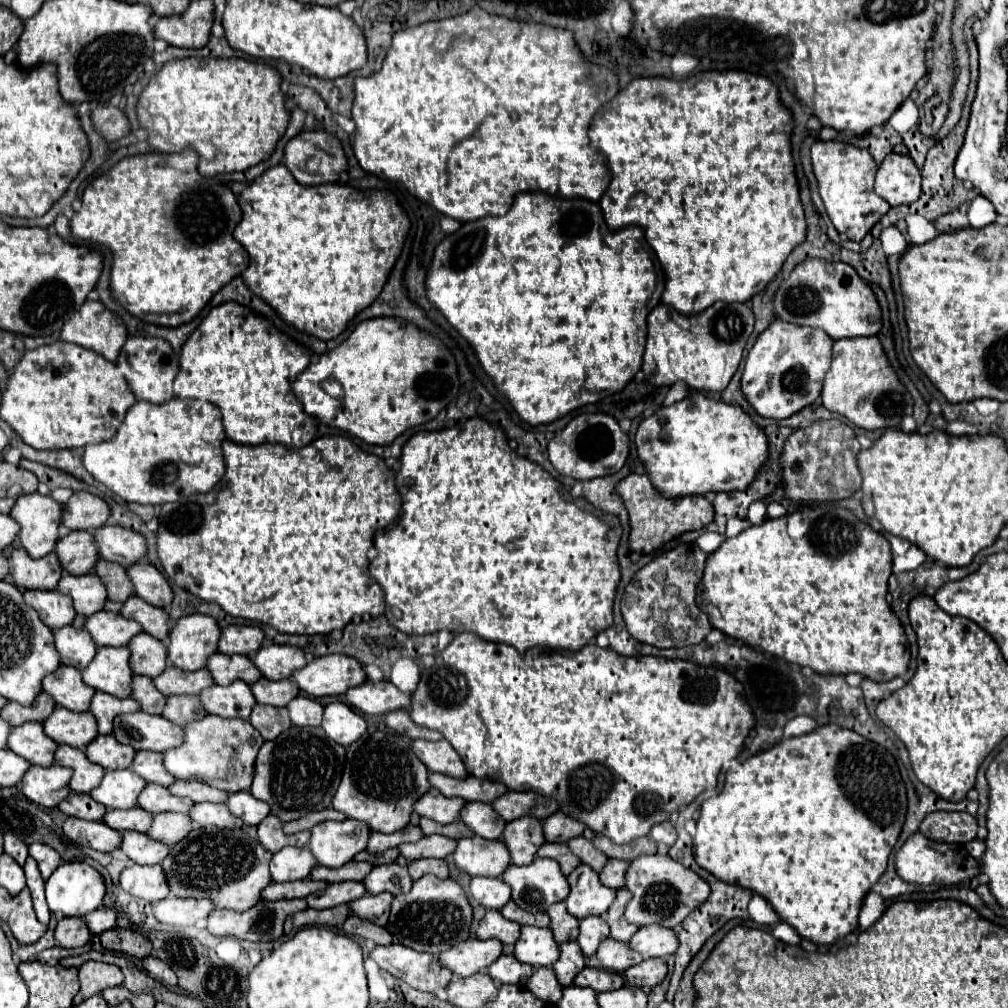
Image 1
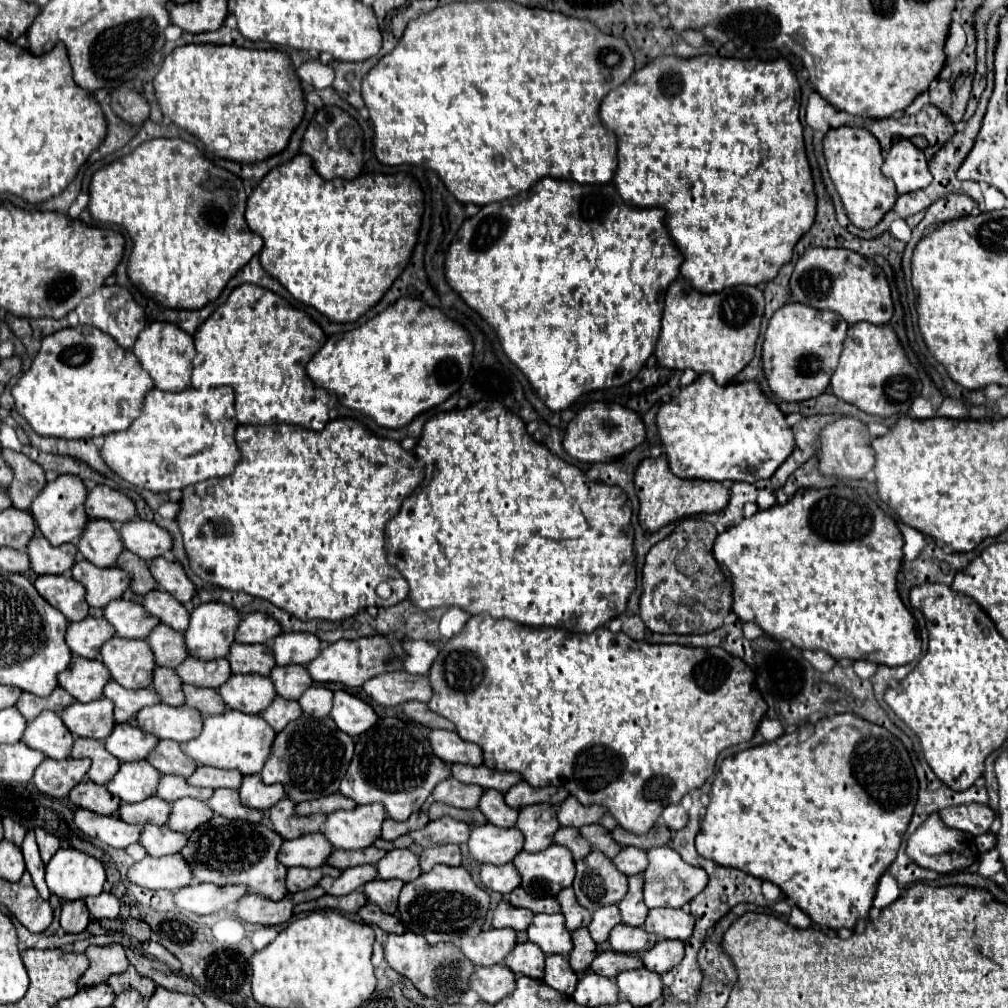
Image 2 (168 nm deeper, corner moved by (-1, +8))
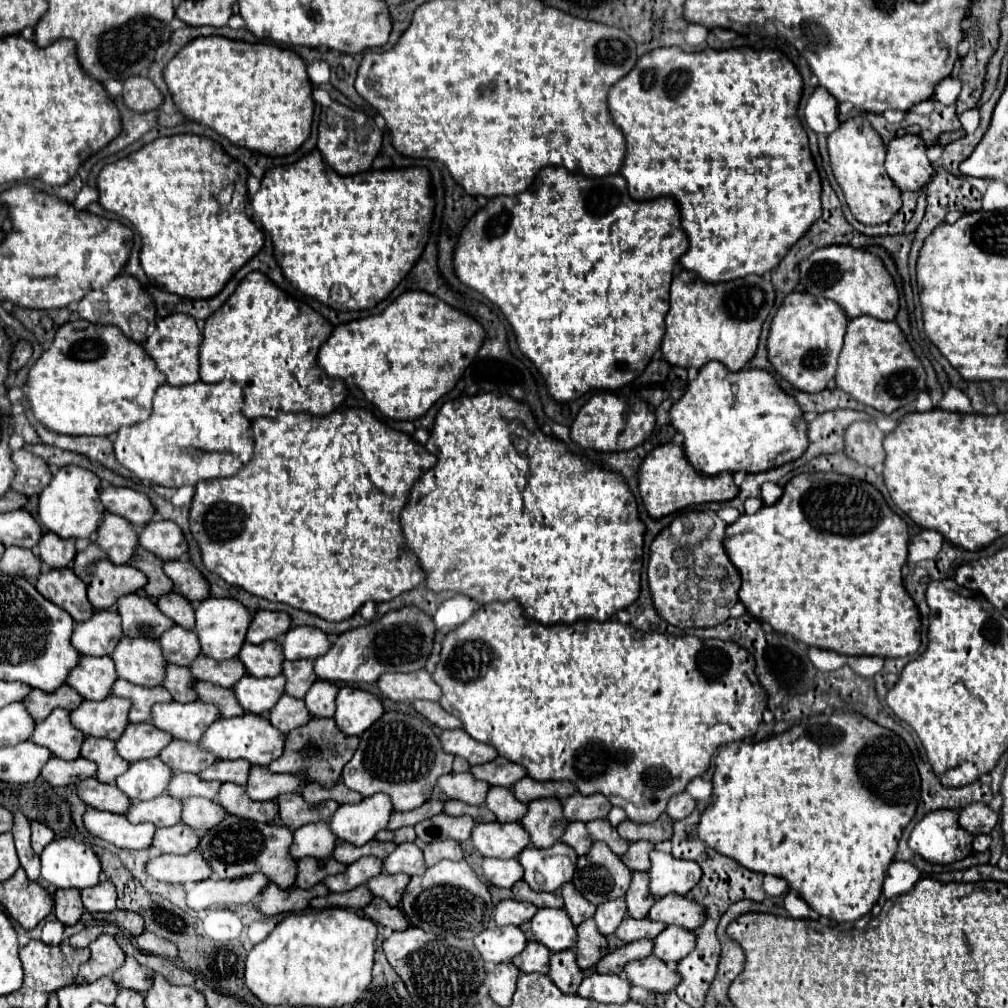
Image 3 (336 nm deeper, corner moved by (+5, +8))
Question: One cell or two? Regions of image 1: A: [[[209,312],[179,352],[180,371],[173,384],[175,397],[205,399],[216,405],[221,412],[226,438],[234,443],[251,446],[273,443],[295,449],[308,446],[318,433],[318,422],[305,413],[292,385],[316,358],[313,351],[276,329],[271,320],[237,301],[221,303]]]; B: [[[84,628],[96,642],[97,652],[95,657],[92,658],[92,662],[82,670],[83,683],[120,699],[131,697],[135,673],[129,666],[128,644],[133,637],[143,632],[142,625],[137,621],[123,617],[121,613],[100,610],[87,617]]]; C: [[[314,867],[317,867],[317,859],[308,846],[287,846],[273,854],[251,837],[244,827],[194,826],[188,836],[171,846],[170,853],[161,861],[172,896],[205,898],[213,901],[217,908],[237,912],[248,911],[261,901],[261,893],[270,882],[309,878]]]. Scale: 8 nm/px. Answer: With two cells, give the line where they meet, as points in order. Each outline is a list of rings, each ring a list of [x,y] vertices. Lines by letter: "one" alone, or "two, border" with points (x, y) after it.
A: one
B: two, border (127, 646), (105, 645), (97, 648)
C: two, border (273, 854), (268, 863), (272, 881)

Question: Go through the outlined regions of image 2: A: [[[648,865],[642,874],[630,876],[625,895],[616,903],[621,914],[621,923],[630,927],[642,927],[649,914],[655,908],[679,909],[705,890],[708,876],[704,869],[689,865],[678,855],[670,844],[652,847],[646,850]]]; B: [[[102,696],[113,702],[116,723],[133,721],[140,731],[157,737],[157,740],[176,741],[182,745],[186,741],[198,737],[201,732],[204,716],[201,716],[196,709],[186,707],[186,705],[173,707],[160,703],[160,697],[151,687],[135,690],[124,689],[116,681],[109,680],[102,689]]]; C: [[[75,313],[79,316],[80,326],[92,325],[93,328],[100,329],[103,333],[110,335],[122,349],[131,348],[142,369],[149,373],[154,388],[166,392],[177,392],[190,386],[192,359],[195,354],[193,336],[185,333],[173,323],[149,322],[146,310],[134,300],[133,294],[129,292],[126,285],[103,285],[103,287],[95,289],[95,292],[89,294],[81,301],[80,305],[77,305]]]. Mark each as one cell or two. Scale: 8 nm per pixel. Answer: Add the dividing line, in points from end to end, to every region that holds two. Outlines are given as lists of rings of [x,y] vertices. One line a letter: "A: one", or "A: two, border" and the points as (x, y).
A: two, border (642, 874), (641, 899), (650, 909)
B: two, border (159, 702), (143, 706), (133, 716), (133, 720)
C: two, border (149, 322), (137, 334), (132, 348)

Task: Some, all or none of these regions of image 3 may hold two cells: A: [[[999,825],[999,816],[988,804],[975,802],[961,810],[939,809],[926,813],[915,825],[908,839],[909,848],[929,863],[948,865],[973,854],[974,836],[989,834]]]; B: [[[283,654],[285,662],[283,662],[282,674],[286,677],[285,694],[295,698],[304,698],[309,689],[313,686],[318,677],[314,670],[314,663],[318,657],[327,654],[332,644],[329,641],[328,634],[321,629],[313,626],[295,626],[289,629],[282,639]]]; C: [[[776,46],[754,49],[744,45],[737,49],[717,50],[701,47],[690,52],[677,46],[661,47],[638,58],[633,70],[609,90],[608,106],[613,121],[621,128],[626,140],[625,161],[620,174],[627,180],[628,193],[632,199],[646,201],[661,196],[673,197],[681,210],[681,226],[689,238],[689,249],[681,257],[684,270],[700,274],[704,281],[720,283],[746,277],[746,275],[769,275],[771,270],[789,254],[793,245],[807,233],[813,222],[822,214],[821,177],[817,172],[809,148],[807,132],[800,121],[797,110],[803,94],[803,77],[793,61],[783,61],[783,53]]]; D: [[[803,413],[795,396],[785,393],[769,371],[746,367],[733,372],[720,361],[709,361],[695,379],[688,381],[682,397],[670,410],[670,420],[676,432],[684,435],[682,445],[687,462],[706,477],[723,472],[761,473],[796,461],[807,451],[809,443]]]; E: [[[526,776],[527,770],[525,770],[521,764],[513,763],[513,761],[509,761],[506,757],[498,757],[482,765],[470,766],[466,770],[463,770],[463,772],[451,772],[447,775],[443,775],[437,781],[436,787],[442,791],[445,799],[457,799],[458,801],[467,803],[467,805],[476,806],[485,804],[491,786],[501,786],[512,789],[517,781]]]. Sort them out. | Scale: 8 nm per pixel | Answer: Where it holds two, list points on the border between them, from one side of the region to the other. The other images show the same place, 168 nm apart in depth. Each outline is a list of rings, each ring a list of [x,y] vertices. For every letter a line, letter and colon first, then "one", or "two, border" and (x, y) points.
A: two, border (959, 810), (958, 823), (973, 836)
B: two, border (286, 660), (308, 657), (314, 660)
C: one
D: one
E: two, border (468, 768), (476, 778), (486, 780), (491, 785)

